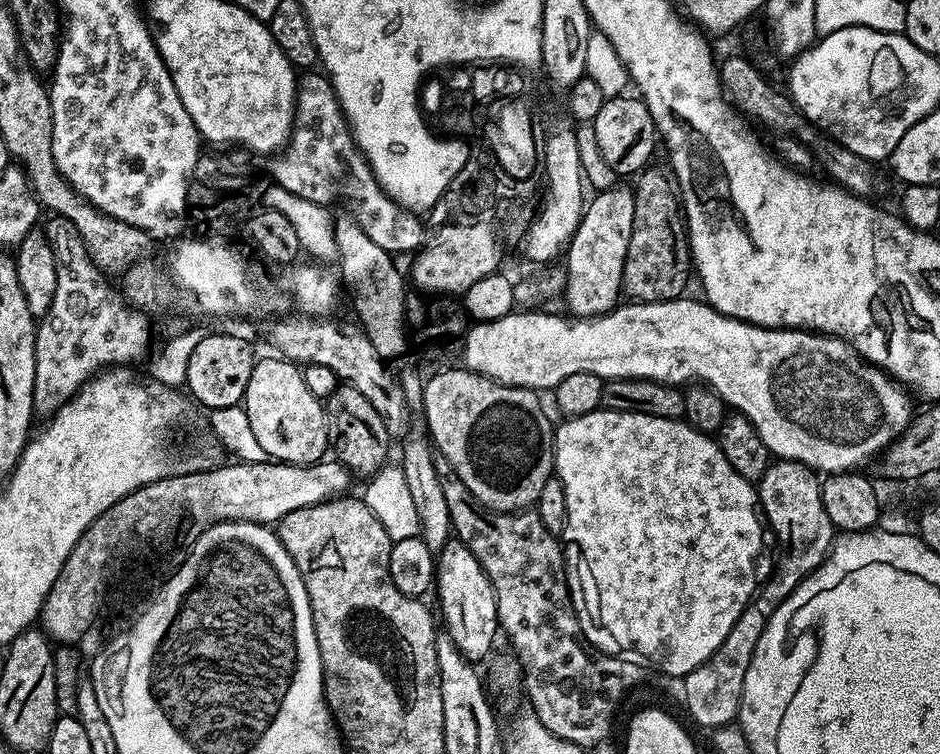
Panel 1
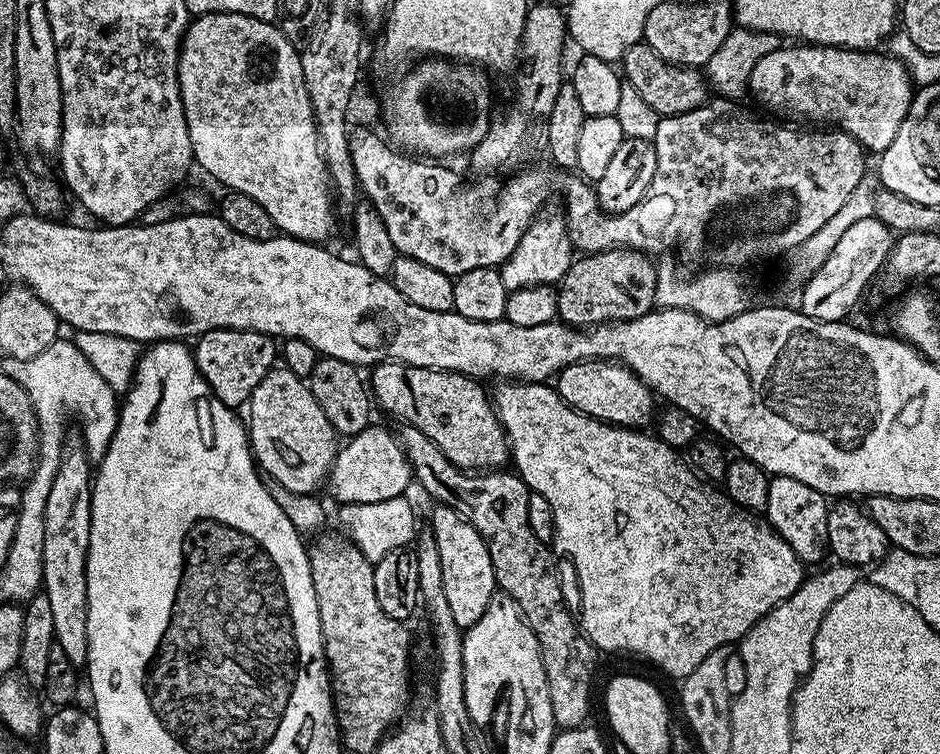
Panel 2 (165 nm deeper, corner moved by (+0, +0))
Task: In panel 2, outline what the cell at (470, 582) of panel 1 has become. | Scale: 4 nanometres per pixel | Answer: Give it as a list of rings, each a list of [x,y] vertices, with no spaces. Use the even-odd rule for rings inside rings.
[[[436,504],[432,512],[430,531],[436,539],[438,558],[442,558],[442,582],[446,586],[446,599],[450,602],[450,611],[454,614],[454,622],[467,630],[486,614],[486,606],[490,606],[490,598],[498,591],[496,587],[496,571],[490,558],[490,550],[486,550],[486,542],[466,518],[462,518],[453,508],[445,504]]]

